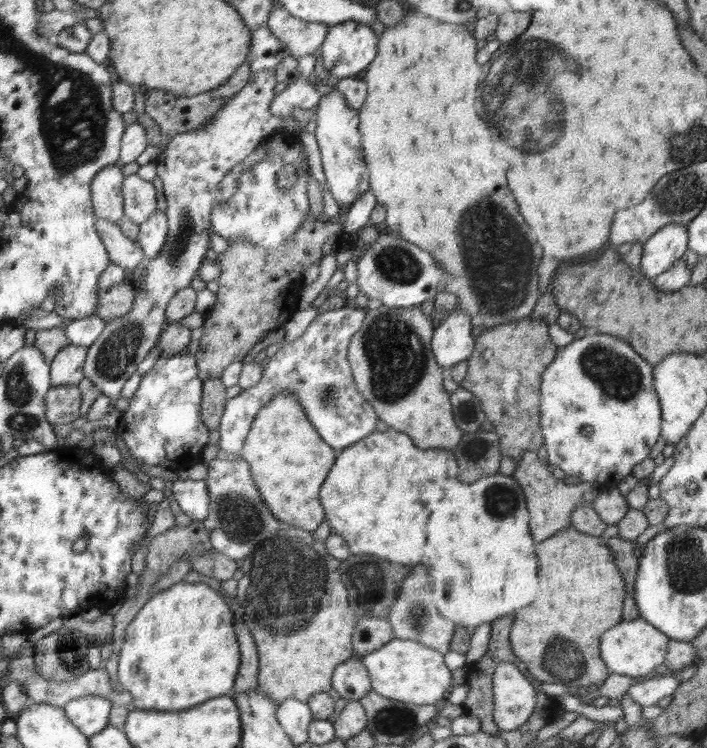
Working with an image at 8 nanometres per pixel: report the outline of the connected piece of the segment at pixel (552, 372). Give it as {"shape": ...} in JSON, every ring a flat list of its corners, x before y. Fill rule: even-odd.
{"shape":[[593,331,563,346,542,374,539,409,546,464,560,468,568,476,578,476,584,482,608,482,616,487,637,464,648,458,660,438,661,406,653,386,652,366,624,340],[584,426,592,428,588,436,582,434]]}

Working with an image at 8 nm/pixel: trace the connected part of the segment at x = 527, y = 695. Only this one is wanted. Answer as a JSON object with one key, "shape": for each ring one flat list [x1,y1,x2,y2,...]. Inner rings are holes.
{"shape":[[502,661,493,674,493,722,502,731,523,726,536,709,536,690,509,661]]}

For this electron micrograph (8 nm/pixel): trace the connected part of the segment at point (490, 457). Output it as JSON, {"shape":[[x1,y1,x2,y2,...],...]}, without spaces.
{"shape":[[478,430,464,433,452,450,459,468,459,480,470,483,493,475,500,468,502,458,499,436,495,432]]}

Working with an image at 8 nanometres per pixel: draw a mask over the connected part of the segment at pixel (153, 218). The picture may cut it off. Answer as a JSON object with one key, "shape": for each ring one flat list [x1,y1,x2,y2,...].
{"shape":[[156,209,146,222,139,225,139,234,136,238,137,244,144,252,145,261,158,257,162,245,166,243,166,234,168,234,166,213]]}

